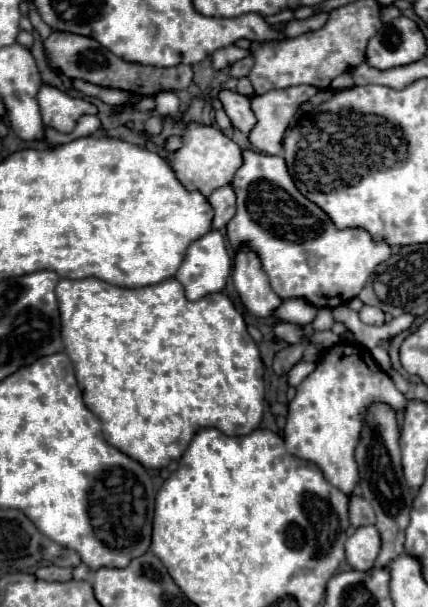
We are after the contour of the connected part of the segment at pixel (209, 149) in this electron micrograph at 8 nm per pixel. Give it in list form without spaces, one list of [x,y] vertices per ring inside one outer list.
[[[189,124],[183,134],[183,146],[173,154],[171,168],[177,176],[177,180],[189,190],[199,190],[205,196],[209,196],[213,190],[227,186],[235,174],[235,170],[243,164],[241,148],[227,138],[219,128],[215,126],[201,126],[201,124]]]

